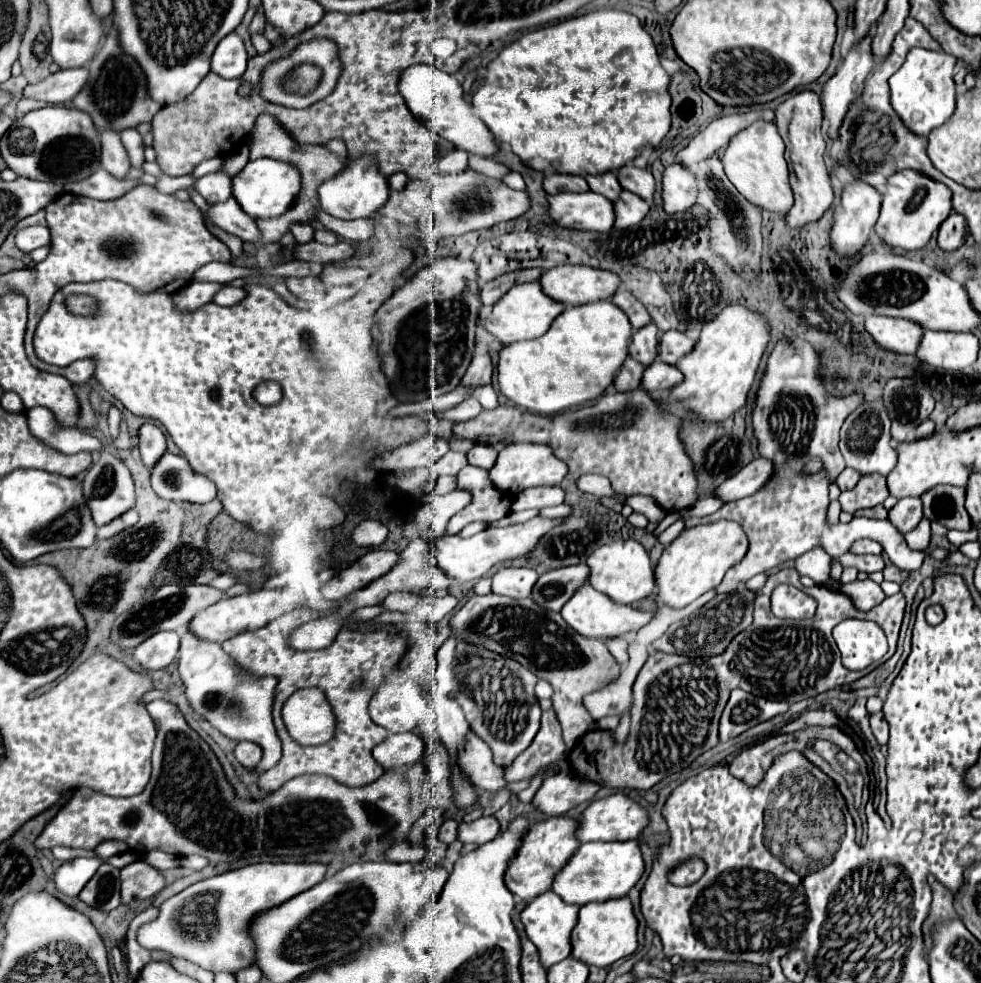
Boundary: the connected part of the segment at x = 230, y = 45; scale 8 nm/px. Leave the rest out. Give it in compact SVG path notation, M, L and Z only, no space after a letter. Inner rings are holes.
M230 33L222 39L212 55L212 71L224 79L240 79L246 71L248 53L242 39L236 33Z

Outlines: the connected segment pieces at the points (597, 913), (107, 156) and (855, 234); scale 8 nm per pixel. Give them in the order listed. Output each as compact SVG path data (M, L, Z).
M628 897L582 905L578 911L578 923L572 929L572 957L584 961L586 965L608 967L614 961L636 951L636 927L638 921L632 913L632 903Z
M112 129L102 131L102 157L100 157L102 169L110 171L110 175L124 179L130 171L130 161L126 155L126 149L120 141L120 135Z
M864 181L844 185L832 227L832 245L840 255L850 257L864 247L878 219L880 201L878 191Z

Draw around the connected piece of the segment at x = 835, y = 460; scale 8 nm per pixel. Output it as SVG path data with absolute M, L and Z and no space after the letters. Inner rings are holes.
M780 339L776 343L774 351L768 357L768 365L760 379L752 409L752 427L754 437L758 441L758 453L760 457L774 461L774 477L770 477L770 481L758 493L726 503L716 513L704 519L698 517L686 519L686 529L696 527L698 523L710 523L720 519L738 521L750 541L746 557L726 573L726 579L718 587L718 593L734 591L740 583L746 583L750 577L766 573L772 567L778 567L786 561L794 561L816 545L822 545L828 555L844 555L848 553L854 541L864 537L880 541L890 561L904 571L920 569L927 555L941 562L948 559L950 552L942 548L926 553L912 551L906 545L904 535L898 529L894 529L890 521L854 517L848 525L844 523L838 523L834 527L826 525L830 481L834 481L838 473L846 467L842 453L838 449L838 433L846 417L854 409L858 409L858 405L864 403L864 395L860 391L842 397L828 393L826 385L834 385L838 377L830 375L822 377L820 369L822 355L814 353L814 347L806 345L806 341L790 343ZM814 457L818 457L822 465L826 465L826 473L812 473L810 477L802 477L806 461L812 461Z

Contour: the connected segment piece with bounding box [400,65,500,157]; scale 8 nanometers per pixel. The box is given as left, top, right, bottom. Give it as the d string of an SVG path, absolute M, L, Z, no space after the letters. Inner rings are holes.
M412 65L400 77L400 93L404 95L406 105L410 105L412 115L442 139L452 141L456 149L476 153L480 157L494 157L500 151L490 129L486 129L480 117L476 117L470 101L466 101L458 73L444 73L434 65Z

